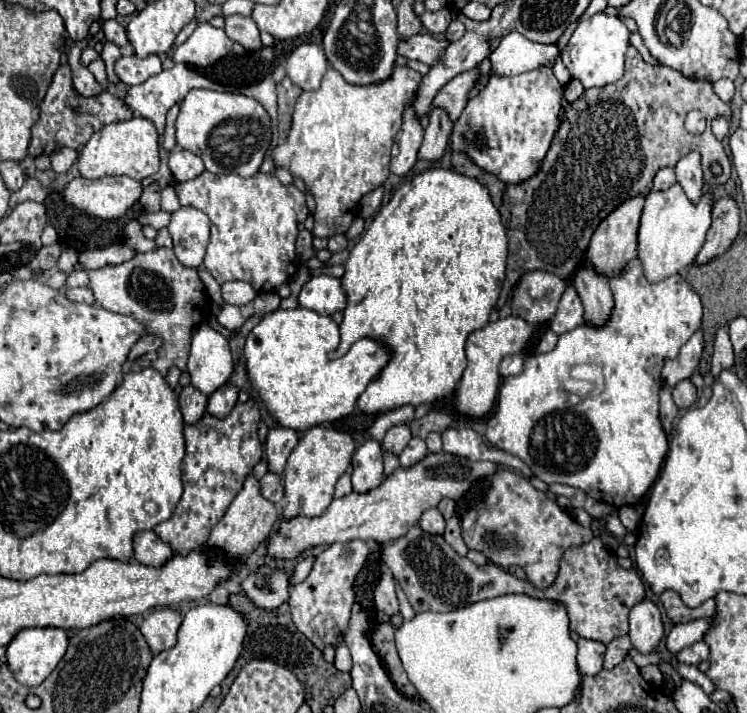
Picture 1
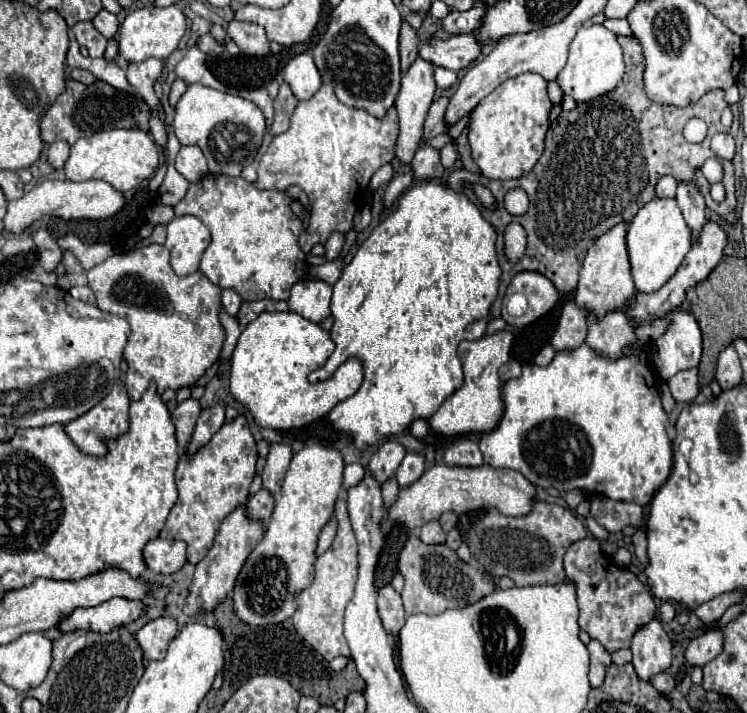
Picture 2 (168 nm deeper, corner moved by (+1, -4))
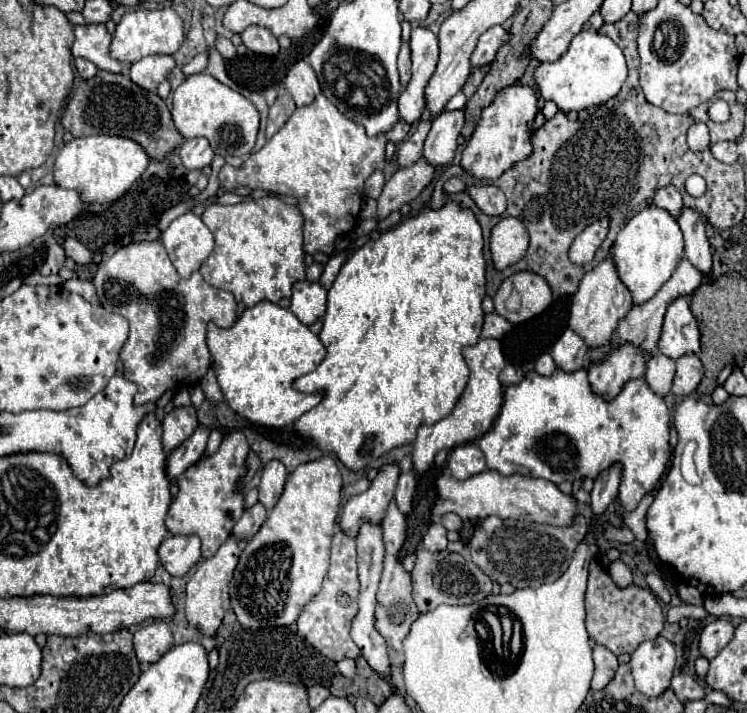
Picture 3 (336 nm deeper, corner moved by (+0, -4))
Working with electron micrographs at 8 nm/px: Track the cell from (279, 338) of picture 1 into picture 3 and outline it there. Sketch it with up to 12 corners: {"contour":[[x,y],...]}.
{"contour":[[262,301],[208,347],[224,399],[288,427],[324,399],[292,385],[326,347]]}

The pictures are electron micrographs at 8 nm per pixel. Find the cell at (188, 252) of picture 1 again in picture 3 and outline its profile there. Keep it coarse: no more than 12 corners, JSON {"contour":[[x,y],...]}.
{"contour":[[190,211],[160,241],[182,279],[214,249],[214,235]]}

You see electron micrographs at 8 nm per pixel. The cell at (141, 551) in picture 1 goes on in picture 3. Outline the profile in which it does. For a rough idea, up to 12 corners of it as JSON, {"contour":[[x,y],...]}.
{"contour":[[172,535],[158,547],[160,565],[184,577],[200,561],[196,535]]}

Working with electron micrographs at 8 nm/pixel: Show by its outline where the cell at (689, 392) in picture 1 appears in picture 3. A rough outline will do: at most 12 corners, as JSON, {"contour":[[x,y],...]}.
{"contour":[[696,355],[676,361],[674,395],[692,395],[702,381]]}

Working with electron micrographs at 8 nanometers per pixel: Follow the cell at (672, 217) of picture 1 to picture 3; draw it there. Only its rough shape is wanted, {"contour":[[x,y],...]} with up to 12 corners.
{"contour":[[648,205],[612,247],[636,305],[672,277],[684,239],[676,217]]}

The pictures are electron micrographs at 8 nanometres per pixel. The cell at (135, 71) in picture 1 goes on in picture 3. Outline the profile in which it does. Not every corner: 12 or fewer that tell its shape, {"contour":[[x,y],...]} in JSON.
{"contour":[[168,55],[144,57],[130,69],[130,79],[156,91],[174,69]]}

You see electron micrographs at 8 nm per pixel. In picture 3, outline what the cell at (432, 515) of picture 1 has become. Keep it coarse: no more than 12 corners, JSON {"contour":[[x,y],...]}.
{"contour":[[440,523],[428,527],[422,543],[428,551],[444,551],[446,529]]}

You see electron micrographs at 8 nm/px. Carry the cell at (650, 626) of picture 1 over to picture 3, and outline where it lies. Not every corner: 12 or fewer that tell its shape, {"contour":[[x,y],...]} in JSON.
{"contour":[[668,639],[642,641],[630,659],[636,689],[670,687],[676,653]]}

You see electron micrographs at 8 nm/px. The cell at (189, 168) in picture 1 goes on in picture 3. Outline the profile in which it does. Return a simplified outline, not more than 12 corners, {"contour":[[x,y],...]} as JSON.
{"contour":[[202,137],[178,147],[188,171],[202,171],[212,163],[208,141]]}

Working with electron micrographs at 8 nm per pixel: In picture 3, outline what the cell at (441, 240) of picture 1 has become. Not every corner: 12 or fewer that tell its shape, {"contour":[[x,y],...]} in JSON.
{"contour":[[454,201],[328,289],[326,397],[294,423],[352,471],[468,385],[482,227]]}

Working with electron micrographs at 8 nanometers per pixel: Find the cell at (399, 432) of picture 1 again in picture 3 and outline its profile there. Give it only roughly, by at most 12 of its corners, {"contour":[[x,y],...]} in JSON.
{"contour":[[382,465],[368,491],[344,505],[340,529],[356,537],[362,521],[382,521],[400,467]]}

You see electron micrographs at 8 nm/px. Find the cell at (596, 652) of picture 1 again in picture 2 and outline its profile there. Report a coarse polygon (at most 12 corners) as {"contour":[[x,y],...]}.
{"contour":[[595,639],[587,645],[591,653],[591,687],[599,687],[611,665],[609,651]]}

